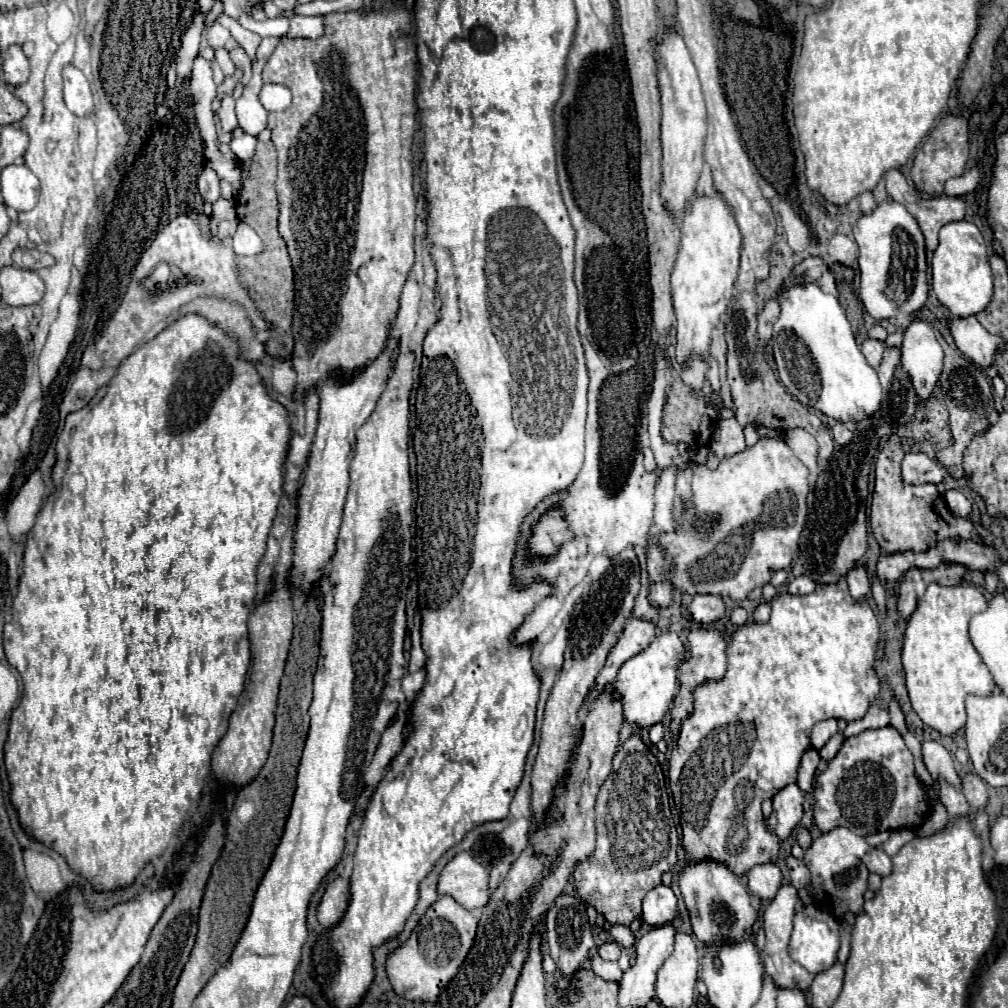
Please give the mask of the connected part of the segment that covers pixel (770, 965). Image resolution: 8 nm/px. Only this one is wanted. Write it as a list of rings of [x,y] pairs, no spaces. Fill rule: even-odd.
[[[786,884],[778,890],[776,898],[772,900],[772,904],[766,908],[764,912],[764,930],[766,930],[766,944],[764,944],[764,966],[766,966],[766,974],[770,974],[776,982],[778,988],[798,988],[798,990],[806,990],[814,976],[802,968],[800,964],[796,964],[790,954],[788,954],[788,940],[792,934],[792,918],[794,918],[794,904],[798,902],[796,890]]]

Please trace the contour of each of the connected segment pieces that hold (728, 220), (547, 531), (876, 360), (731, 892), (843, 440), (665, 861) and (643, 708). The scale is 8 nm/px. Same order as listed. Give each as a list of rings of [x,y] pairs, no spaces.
[[[714,192],[712,196],[696,194],[696,198],[690,200],[690,210],[684,214],[680,232],[680,252],[672,272],[672,300],[678,332],[676,360],[684,364],[688,358],[708,354],[710,350],[712,330],[730,304],[732,284],[740,270],[742,236],[736,218],[732,216],[732,208],[728,208],[728,202],[720,192]]]
[[[558,510],[548,512],[534,526],[534,536],[530,538],[530,552],[536,556],[552,556],[570,538],[572,538],[572,532],[568,530],[560,512]]]
[[[864,340],[862,346],[860,346],[862,354],[866,356],[868,364],[872,368],[878,368],[880,366],[880,360],[882,360],[882,352],[884,352],[884,344],[878,342],[878,340]]]
[[[716,860],[686,862],[680,870],[678,886],[690,914],[694,936],[700,942],[740,940],[742,934],[752,928],[758,916],[750,904],[746,888],[740,884],[740,880],[732,874],[732,870],[724,862]]]
[[[836,422],[832,426],[832,436],[834,436],[834,442],[838,444],[848,444],[852,440],[852,432],[842,422]]]
[[[632,734],[618,754],[614,756],[614,774],[602,784],[596,800],[596,850],[590,854],[586,862],[576,864],[574,880],[580,898],[594,906],[610,924],[624,924],[628,926],[636,916],[640,916],[640,904],[644,894],[660,884],[664,872],[670,872],[676,864],[676,848],[678,848],[678,834],[670,812],[668,792],[662,768],[646,744],[640,740],[638,734]]]
[[[660,632],[646,650],[632,656],[624,662],[624,666],[618,672],[618,678],[614,682],[612,698],[620,700],[624,706],[624,720],[632,726],[650,728],[664,720],[672,698],[678,690],[676,684],[676,670],[680,660],[684,658],[684,644],[680,642],[676,632]]]

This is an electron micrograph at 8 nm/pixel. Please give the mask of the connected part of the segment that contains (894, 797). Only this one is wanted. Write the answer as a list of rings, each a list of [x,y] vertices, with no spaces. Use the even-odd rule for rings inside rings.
[[[892,726],[864,730],[844,740],[840,752],[828,768],[816,776],[814,822],[822,832],[846,826],[858,836],[882,830],[920,828],[930,814],[928,798],[914,774],[914,758],[900,732]]]

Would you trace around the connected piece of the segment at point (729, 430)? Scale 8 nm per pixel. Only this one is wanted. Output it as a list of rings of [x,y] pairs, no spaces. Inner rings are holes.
[[[734,418],[718,420],[716,432],[712,436],[712,450],[722,460],[728,456],[734,456],[736,452],[742,452],[744,446],[744,432],[742,426]]]

